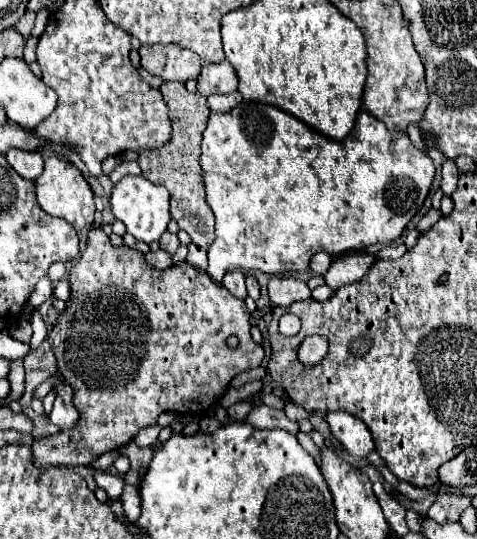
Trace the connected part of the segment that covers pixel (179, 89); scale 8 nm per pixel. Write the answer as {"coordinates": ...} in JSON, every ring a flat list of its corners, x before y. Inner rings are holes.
{"coordinates":[[164,82,160,88,162,98,168,106,168,116,172,122,170,140,156,150,140,150,138,164,142,174,150,178,154,184,162,184,170,192,170,218,178,222,180,230,188,232,192,242,204,250,214,242,214,216,210,206,206,206,206,192,202,182,202,170,198,162,198,146,202,142,202,130,206,128,206,118,210,108,206,104,206,96,200,92,188,92,184,82]]}

